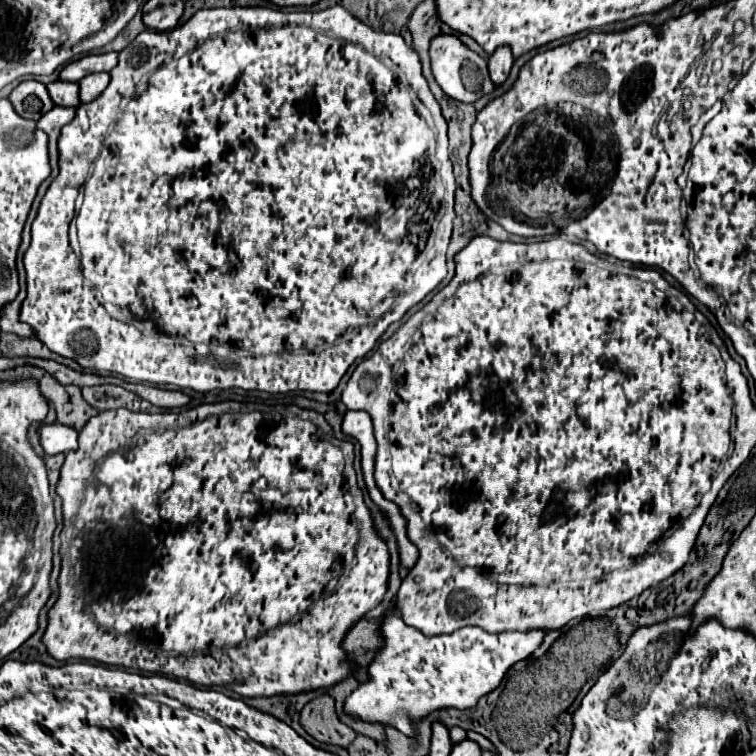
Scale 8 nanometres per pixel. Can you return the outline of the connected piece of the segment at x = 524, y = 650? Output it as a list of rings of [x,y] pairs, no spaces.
[[[387,610],[383,616],[383,624],[379,626],[381,632],[381,646],[373,658],[373,662],[367,668],[369,680],[367,684],[359,684],[347,698],[343,712],[347,716],[359,718],[363,722],[377,722],[383,726],[391,726],[399,730],[401,734],[415,738],[417,736],[417,722],[427,718],[429,714],[445,708],[473,708],[481,696],[493,692],[507,670],[521,660],[527,660],[533,656],[533,652],[543,644],[545,636],[549,634],[543,628],[527,630],[527,632],[499,632],[499,634],[487,634],[481,628],[475,626],[465,626],[453,634],[441,634],[441,636],[423,636],[419,630],[407,626],[397,610]]]

